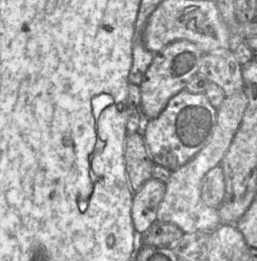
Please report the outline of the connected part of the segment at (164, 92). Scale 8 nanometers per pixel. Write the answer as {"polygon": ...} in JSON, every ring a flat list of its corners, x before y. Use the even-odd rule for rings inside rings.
{"polygon":[[189,40,174,41,165,46,160,52,154,54,153,61,139,85,141,93,140,111,145,116,145,120,151,120,159,116,170,98,185,90,191,78,198,74,204,54,195,43]]}

